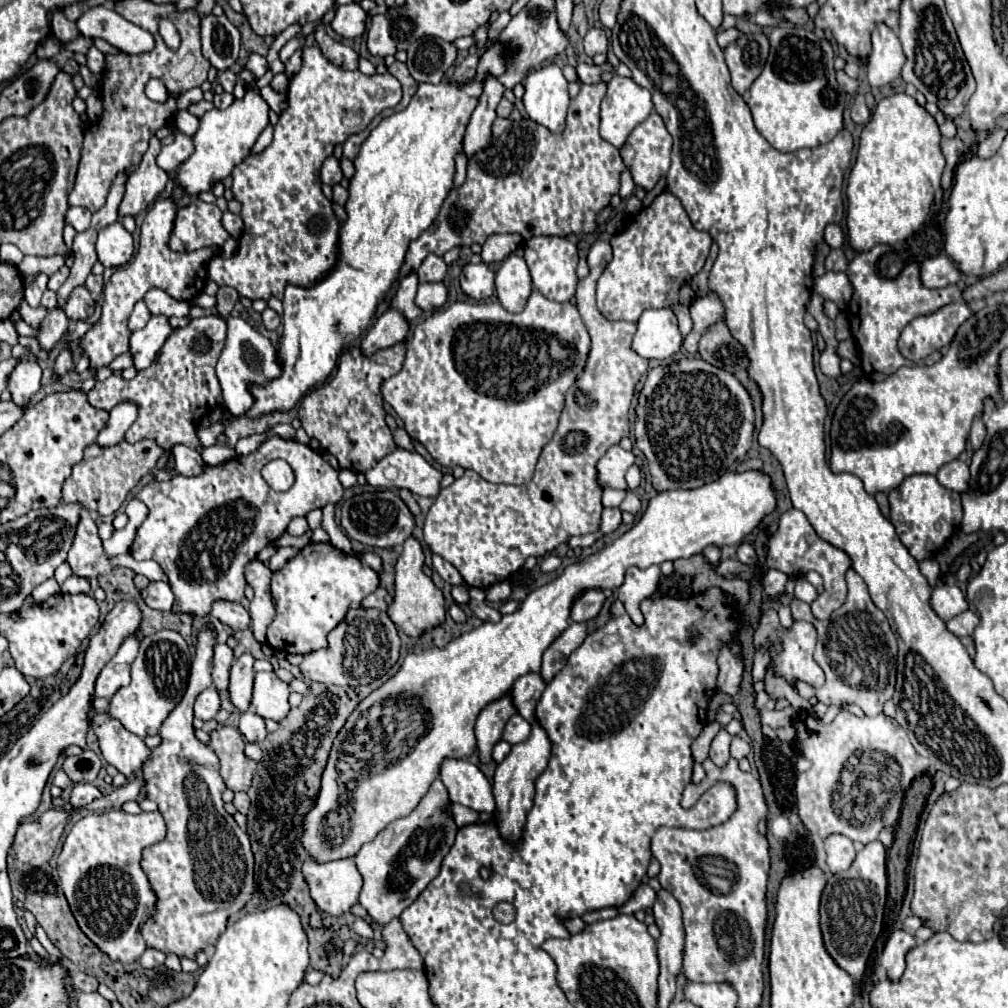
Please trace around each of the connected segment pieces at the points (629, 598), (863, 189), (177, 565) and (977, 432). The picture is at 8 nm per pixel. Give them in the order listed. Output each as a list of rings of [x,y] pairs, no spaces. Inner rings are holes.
[[[630,567],[628,575],[618,589],[618,599],[622,601],[626,613],[634,621],[634,625],[642,627],[644,625],[644,615],[640,611],[640,601],[650,597],[660,583],[660,567],[648,567],[648,569],[638,569]]]
[[[894,93],[876,105],[870,121],[862,129],[856,163],[848,175],[846,239],[850,249],[864,253],[878,243],[896,245],[924,225],[934,201],[934,193],[940,187],[940,175],[946,165],[944,155],[940,155],[940,139],[942,135],[936,121],[924,111],[924,107],[916,103],[914,97],[908,97],[906,93]]]
[[[268,435],[250,455],[232,457],[214,467],[206,465],[198,475],[174,475],[170,481],[156,481],[156,477],[152,477],[152,481],[148,481],[136,493],[136,499],[140,499],[148,507],[148,517],[138,527],[130,553],[134,559],[154,559],[162,565],[170,579],[172,591],[176,591],[176,607],[172,611],[206,617],[214,601],[226,599],[238,603],[240,599],[244,599],[244,567],[258,555],[258,551],[268,545],[268,537],[272,537],[272,541],[278,539],[286,531],[292,517],[302,517],[308,511],[322,509],[328,503],[336,505],[342,495],[344,487],[338,481],[338,471],[328,461],[324,461],[322,455],[294,439],[286,441],[278,435]],[[272,459],[288,461],[294,471],[296,481],[286,493],[270,489],[270,485],[260,475],[262,467]]]
[[[976,417],[976,419],[974,419],[974,423],[972,423],[972,431],[970,431],[970,443],[972,443],[972,447],[974,447],[974,449],[976,449],[976,447],[980,447],[980,443],[984,441],[984,435],[986,435],[986,427],[984,427],[982,419],[980,419],[980,417]]]

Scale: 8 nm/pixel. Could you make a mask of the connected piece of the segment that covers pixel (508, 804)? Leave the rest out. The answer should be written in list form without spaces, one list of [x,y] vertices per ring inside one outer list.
[[[540,723],[532,725],[532,733],[526,741],[512,745],[510,755],[496,767],[494,773],[494,799],[496,799],[496,823],[500,827],[500,833],[504,839],[520,839],[520,831],[524,827],[526,813],[532,809],[532,797],[534,797],[534,781],[540,773],[544,773],[548,759],[550,759],[552,743],[548,739],[548,733],[542,729]]]

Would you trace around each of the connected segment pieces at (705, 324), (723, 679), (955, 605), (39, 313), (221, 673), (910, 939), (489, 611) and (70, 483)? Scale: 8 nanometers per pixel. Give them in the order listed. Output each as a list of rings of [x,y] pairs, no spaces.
[[[709,292],[705,297],[696,299],[690,305],[689,312],[693,321],[692,331],[684,341],[684,347],[688,353],[698,351],[698,341],[702,333],[719,320],[724,319],[725,308],[714,292]]]
[[[722,643],[718,653],[718,691],[736,695],[740,691],[740,679],[742,679],[742,659],[732,653],[730,643]]]
[[[940,585],[932,591],[932,609],[942,621],[948,621],[968,609],[964,593],[956,585]]]
[[[22,301],[20,307],[18,307],[18,313],[20,313],[20,317],[22,317],[30,327],[36,327],[36,329],[38,329],[40,323],[44,321],[44,317],[48,315],[48,309],[46,309],[46,307],[32,309],[32,307],[28,307],[26,301]]]
[[[218,643],[216,651],[214,651],[214,671],[212,671],[214,687],[218,689],[218,693],[228,691],[228,675],[230,675],[232,659],[234,659],[232,649],[224,643]]]
[[[896,929],[890,935],[890,939],[888,939],[879,959],[879,963],[884,967],[890,981],[900,981],[900,977],[906,969],[904,957],[914,947],[916,947],[916,937],[912,933],[904,931],[904,929]]]
[[[468,601],[468,607],[472,609],[472,613],[478,617],[478,619],[482,619],[482,621],[500,621],[500,613],[494,609],[494,607],[490,607],[490,605],[486,605],[486,603],[470,603]]]
[[[142,439],[138,443],[120,441],[112,447],[98,447],[96,443],[88,445],[84,449],[84,459],[76,463],[76,467],[72,469],[74,473],[62,485],[62,501],[78,503],[82,509],[96,511],[102,517],[114,515],[122,507],[130,489],[156,467],[156,461],[162,455],[164,449],[152,439]]]

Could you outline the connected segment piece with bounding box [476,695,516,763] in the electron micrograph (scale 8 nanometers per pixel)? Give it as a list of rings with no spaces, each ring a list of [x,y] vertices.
[[[504,695],[498,701],[492,701],[482,709],[476,721],[476,737],[478,737],[478,757],[482,763],[492,761],[492,749],[502,739],[506,721],[516,715],[510,695]]]

